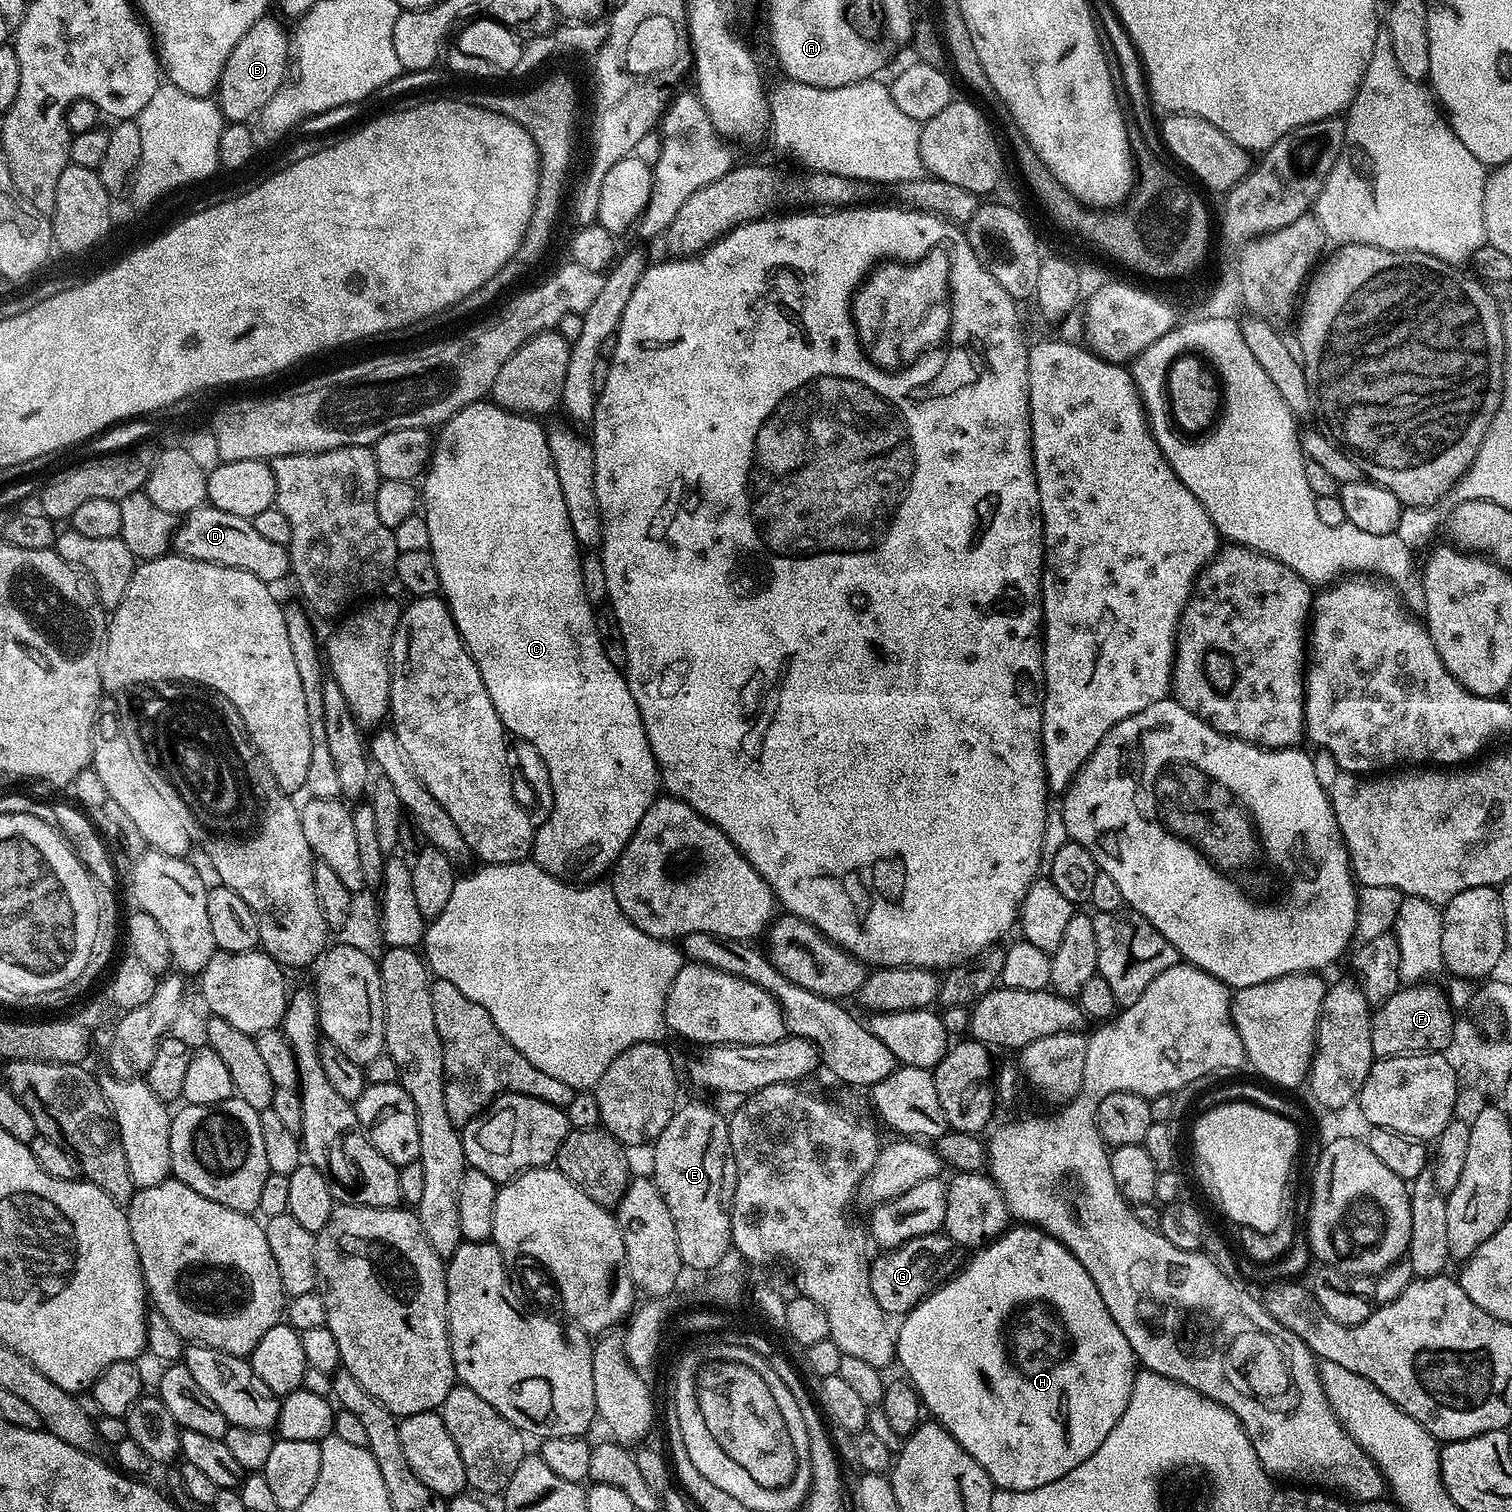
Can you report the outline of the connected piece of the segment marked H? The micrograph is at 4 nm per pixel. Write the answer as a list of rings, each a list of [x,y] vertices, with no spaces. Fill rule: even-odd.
[[[1012,1226],[1008,1231],[997,1236],[995,1240],[975,1249],[968,1261],[963,1261],[962,1267],[955,1274],[948,1277],[943,1284],[932,1289],[923,1300],[905,1312],[895,1329],[896,1337],[896,1360],[904,1367],[903,1375],[916,1387],[920,1394],[920,1403],[925,1409],[933,1412],[935,1419],[950,1435],[960,1443],[986,1470],[986,1474],[992,1479],[997,1489],[1005,1488],[1011,1492],[1022,1490],[1034,1490],[1038,1486],[1046,1486],[1050,1482],[1058,1482],[1074,1466],[1086,1462],[1098,1446],[1114,1430],[1118,1418],[1126,1410],[1130,1402],[1130,1394],[1134,1386],[1134,1378],[1138,1371],[1138,1361],[1132,1352],[1130,1342],[1126,1342],[1126,1334],[1118,1330],[1118,1322],[1106,1310],[1106,1302],[1102,1302],[1102,1294],[1098,1294],[1098,1286],[1094,1286],[1094,1278],[1050,1234],[1046,1234],[1041,1228],[1031,1226]]]

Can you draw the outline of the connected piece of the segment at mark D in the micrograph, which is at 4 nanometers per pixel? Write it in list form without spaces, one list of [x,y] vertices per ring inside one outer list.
[[[211,506],[195,508],[177,523],[172,548],[175,555],[191,560],[230,566],[234,570],[246,570],[269,586],[276,586],[283,576],[287,577],[292,567],[285,545],[269,542],[263,534],[258,534],[251,520],[238,514],[226,514],[226,510]]]

